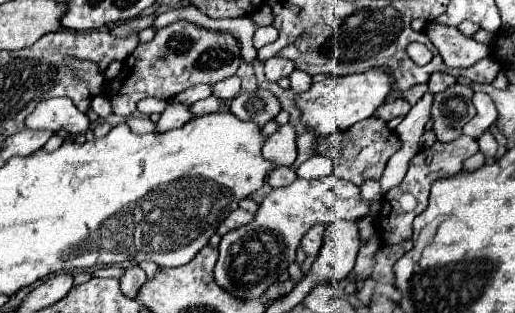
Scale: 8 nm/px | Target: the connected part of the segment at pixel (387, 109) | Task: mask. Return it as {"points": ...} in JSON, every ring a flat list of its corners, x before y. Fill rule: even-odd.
{"points":[[399,98,399,100,393,100,393,102,389,102,389,104,383,104,383,106,375,112,375,116,381,118,383,122,389,122,389,120,393,120,393,118,397,118,397,116,405,116,405,114,409,112,409,108,411,108,411,104,409,104,407,100,403,100,403,98]]}

